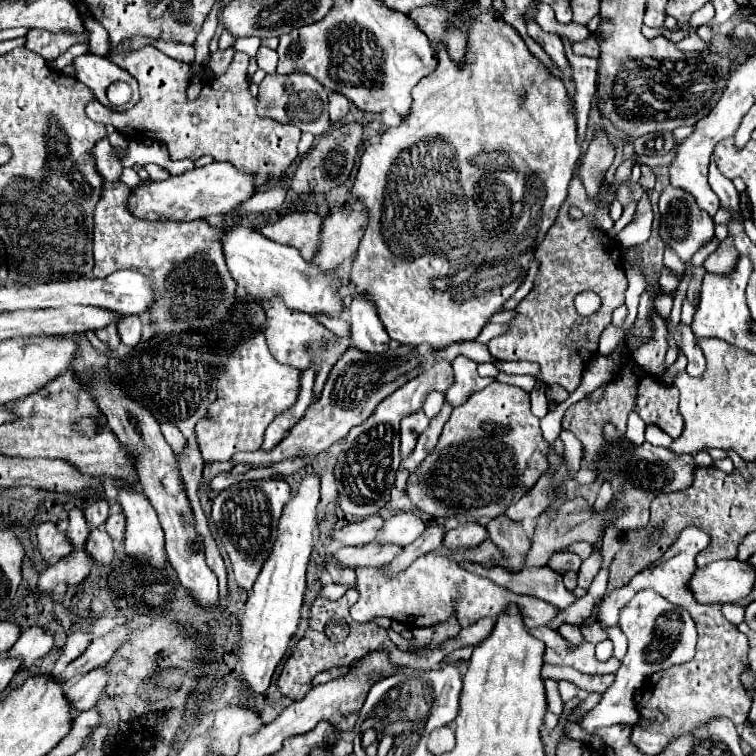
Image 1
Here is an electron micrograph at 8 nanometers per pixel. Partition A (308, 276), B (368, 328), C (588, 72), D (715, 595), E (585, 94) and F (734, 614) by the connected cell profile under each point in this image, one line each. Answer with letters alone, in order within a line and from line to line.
A
B
C E
D
F

